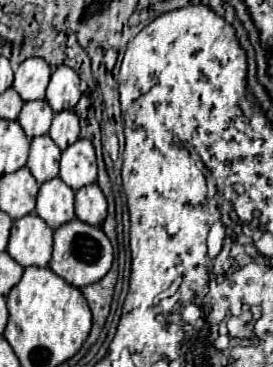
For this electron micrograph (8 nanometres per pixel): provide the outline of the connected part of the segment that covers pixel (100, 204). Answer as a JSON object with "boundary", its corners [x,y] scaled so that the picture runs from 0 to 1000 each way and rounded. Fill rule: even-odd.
{"boundary":[[[333,499],[326,510],[297,510],[297,520],[275,520],[275,591],[326,613],[370,613],[385,602],[392,548],[355,499]]]}

